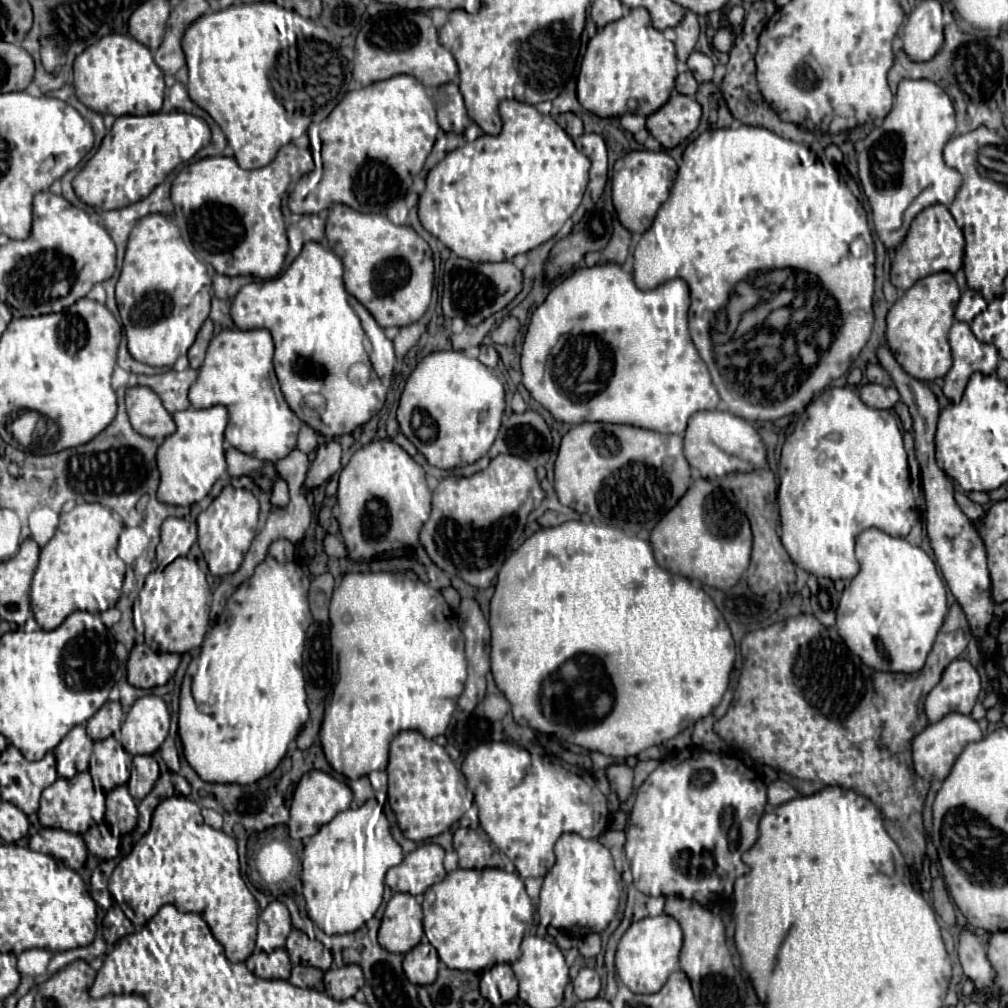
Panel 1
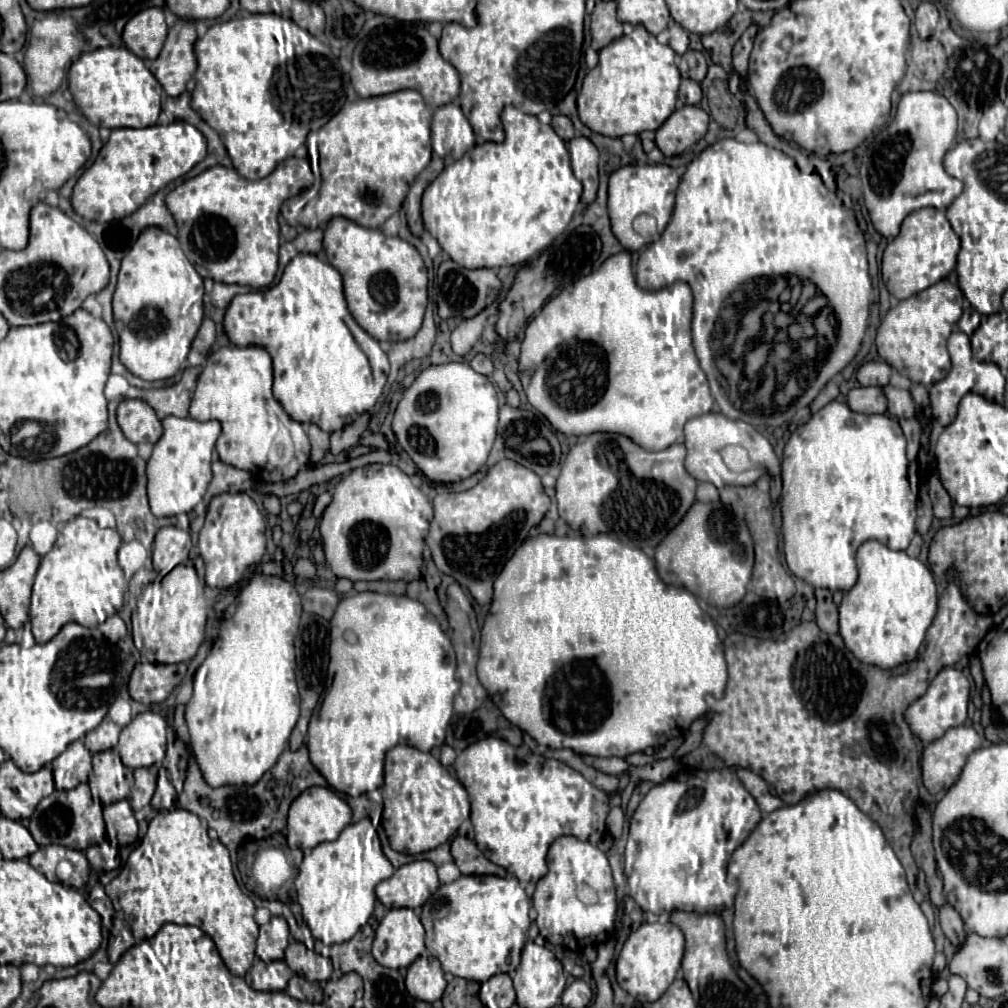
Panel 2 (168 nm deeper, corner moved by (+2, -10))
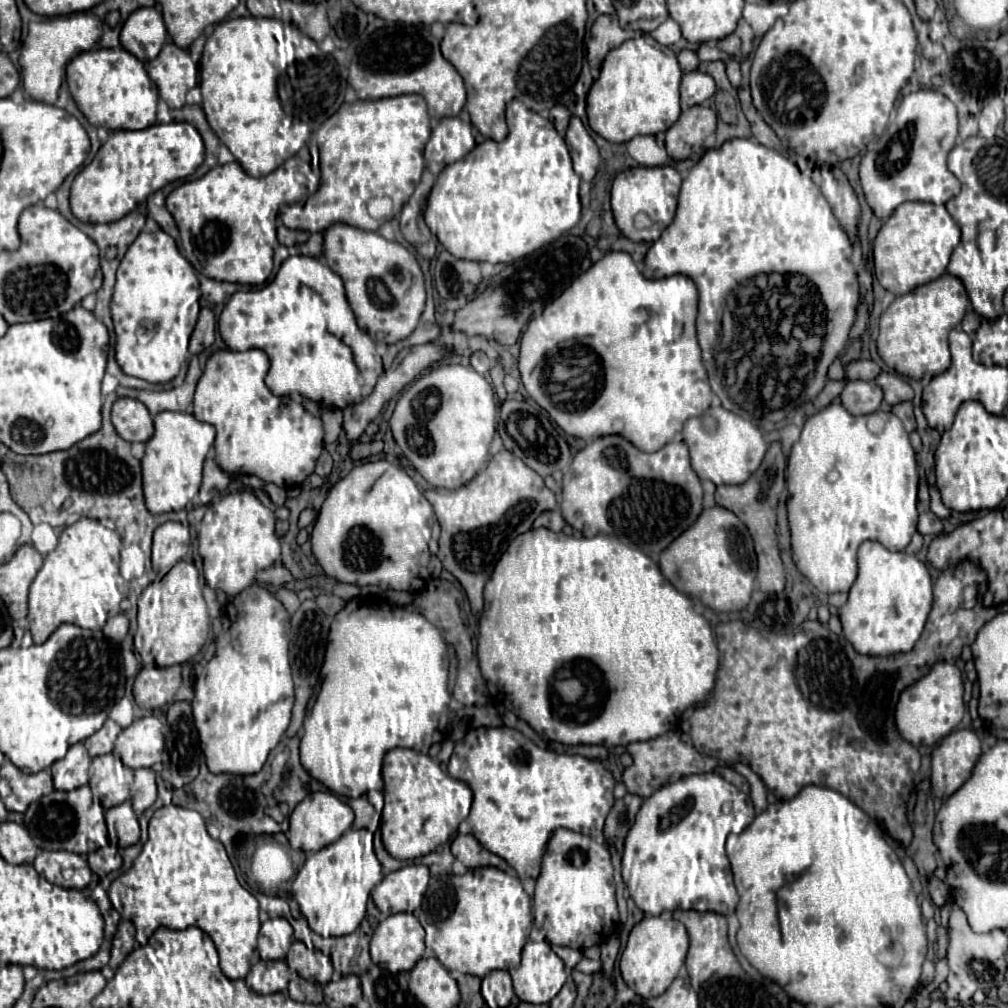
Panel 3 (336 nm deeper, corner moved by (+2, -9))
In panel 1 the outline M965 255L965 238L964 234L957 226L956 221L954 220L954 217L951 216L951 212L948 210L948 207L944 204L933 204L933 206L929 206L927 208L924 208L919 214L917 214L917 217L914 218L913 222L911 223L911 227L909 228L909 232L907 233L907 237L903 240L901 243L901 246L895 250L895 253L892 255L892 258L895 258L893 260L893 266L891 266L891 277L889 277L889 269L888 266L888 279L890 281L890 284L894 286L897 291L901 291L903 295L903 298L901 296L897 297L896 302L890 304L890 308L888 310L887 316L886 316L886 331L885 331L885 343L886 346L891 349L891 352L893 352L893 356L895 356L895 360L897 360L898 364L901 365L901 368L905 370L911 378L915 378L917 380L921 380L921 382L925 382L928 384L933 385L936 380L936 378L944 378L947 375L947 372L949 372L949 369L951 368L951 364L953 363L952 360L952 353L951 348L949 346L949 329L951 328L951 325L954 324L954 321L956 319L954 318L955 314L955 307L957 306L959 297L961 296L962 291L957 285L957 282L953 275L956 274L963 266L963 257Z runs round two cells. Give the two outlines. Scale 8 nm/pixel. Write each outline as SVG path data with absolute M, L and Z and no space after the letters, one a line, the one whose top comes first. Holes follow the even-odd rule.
M933 204L924 208L914 218L907 237L892 255L895 260L891 266L891 277L889 277L890 267L888 266L888 279L897 291L904 292L930 274L950 272L955 275L963 266L964 255L965 238L961 228L957 226L947 206Z
M938 272L921 278L890 304L886 316L885 343L895 360L911 378L933 385L936 378L944 378L951 368L952 353L949 346L949 329L954 324L955 307L962 291L953 274Z

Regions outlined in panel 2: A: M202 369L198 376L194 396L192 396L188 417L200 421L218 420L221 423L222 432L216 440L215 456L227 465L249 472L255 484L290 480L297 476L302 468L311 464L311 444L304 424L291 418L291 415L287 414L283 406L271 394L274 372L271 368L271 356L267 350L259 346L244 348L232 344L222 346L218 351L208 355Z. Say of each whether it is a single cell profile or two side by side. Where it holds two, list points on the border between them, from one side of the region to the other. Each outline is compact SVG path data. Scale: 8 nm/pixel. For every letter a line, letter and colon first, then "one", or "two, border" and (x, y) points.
A: one

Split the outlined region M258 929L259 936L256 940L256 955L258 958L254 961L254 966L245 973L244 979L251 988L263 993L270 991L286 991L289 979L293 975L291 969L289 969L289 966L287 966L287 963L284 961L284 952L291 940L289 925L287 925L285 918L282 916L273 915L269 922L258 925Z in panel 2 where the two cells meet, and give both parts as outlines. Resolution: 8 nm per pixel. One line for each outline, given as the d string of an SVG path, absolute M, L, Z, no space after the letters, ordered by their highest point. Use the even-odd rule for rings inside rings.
M275 916L269 922L258 925L257 959L265 963L284 959L284 952L290 944L289 925L282 916Z
M261 959L254 961L254 966L245 973L247 984L256 991L286 991L293 973L284 959L265 963Z

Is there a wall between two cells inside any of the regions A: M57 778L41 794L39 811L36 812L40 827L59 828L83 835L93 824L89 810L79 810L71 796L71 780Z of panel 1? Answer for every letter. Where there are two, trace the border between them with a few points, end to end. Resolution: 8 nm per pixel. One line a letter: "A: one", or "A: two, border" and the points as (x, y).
A: one

